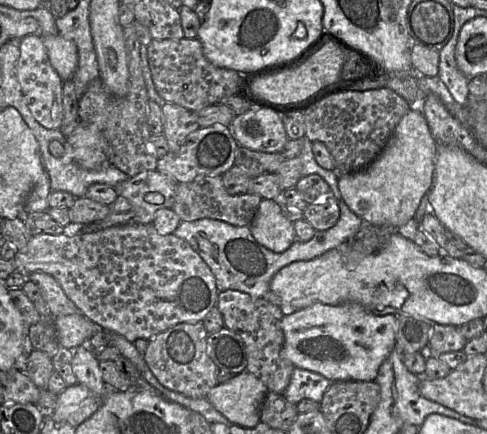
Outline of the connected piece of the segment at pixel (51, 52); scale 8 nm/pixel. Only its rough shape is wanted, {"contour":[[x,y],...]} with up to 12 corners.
{"contour":[[41,35],[61,80],[77,67],[76,45],[59,35]]}

